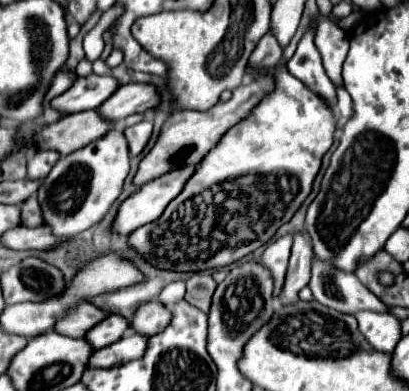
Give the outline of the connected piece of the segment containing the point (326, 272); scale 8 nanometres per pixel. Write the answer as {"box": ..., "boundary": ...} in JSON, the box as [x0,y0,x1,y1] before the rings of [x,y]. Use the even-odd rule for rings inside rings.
{"box":[309,258,389,314],"boundary":[[[313,258],[313,276],[309,288],[313,290],[313,298],[317,302],[343,314],[357,314],[361,310],[389,312],[389,306],[369,292],[355,274],[335,270],[317,258]]]}

